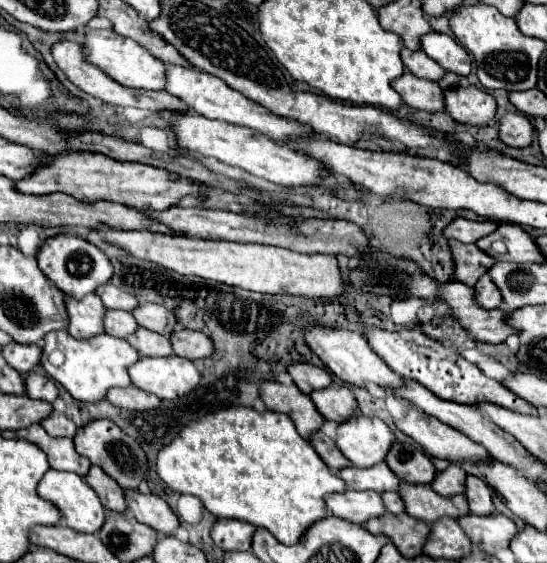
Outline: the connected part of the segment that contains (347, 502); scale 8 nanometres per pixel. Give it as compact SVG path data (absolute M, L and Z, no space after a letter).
M348 490L342 494L330 494L326 496L326 506L330 514L360 526L366 526L370 518L378 518L386 514L386 506L378 492Z

